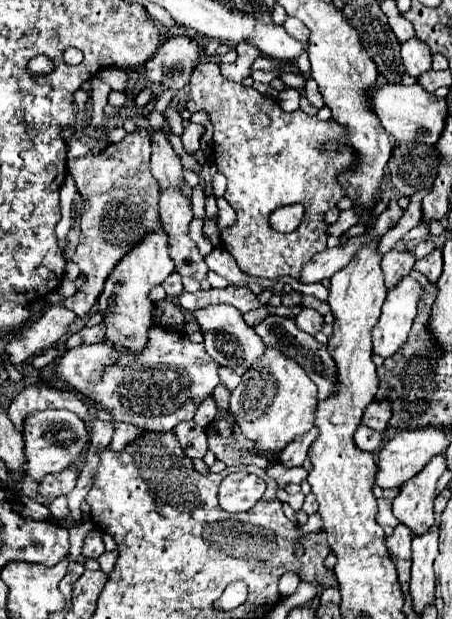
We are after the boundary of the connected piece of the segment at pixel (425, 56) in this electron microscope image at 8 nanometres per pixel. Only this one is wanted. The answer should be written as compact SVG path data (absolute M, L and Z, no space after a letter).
M410 37L408 41L400 43L400 55L402 55L402 63L404 63L406 73L412 77L418 77L430 69L432 53L424 45L424 41L420 41L418 37Z

